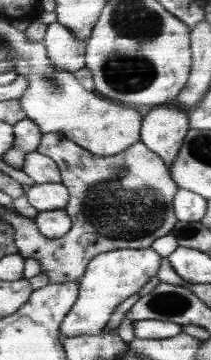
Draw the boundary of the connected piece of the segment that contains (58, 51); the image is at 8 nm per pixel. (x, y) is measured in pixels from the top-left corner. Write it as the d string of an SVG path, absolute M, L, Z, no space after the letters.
M54 23L48 28L44 40L57 68L76 73L87 66L88 41L79 41L68 26Z

